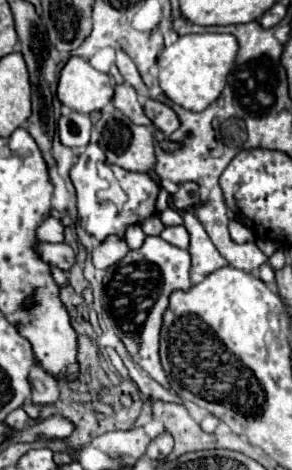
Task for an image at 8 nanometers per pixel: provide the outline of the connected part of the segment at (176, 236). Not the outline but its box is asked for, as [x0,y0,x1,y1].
[161,226,189,250]

